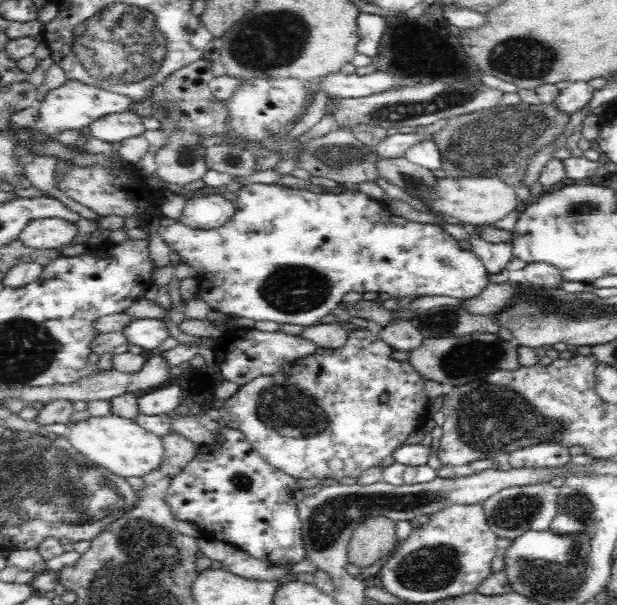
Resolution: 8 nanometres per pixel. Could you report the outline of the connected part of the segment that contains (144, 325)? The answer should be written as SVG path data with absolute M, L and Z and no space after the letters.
M134 319L123 328L123 336L128 344L137 345L144 350L145 354L150 354L164 339L167 339L167 327L159 319Z

